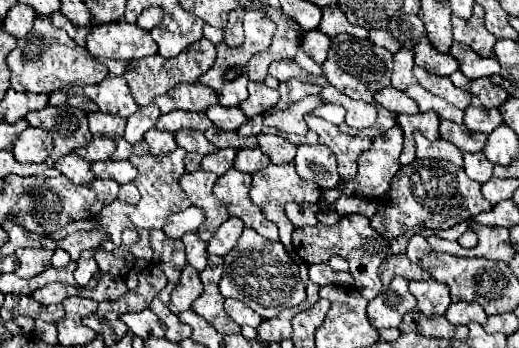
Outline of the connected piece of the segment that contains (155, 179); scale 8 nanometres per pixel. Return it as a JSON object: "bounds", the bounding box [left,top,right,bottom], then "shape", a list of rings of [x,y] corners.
{"bounds":[129,148,191,230],"shape":[[[177,148],[169,154],[161,154],[161,156],[151,156],[151,154],[145,154],[145,156],[133,156],[129,158],[129,162],[137,168],[137,178],[135,178],[135,186],[139,188],[141,192],[141,200],[139,204],[135,206],[135,212],[131,214],[131,222],[137,226],[137,228],[147,228],[147,230],[159,230],[163,228],[165,220],[175,214],[175,212],[181,212],[185,208],[191,206],[189,202],[189,196],[181,190],[179,186],[179,178],[181,174],[185,172],[185,150],[183,148]]]}

